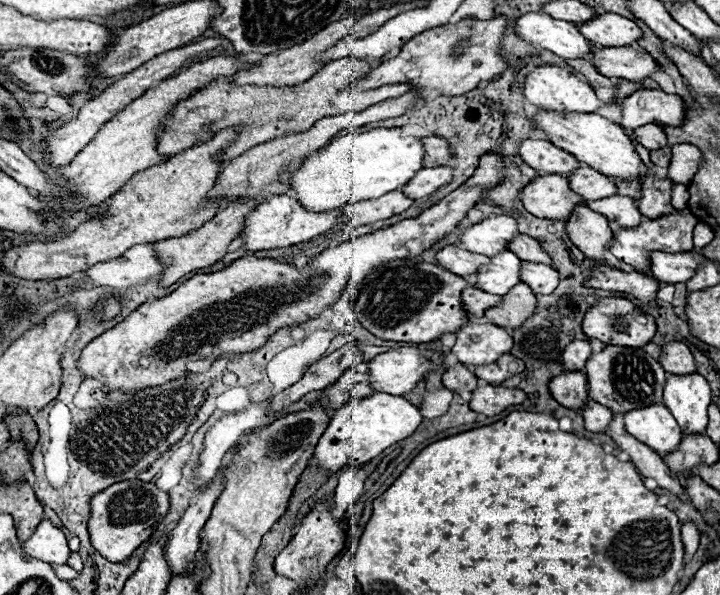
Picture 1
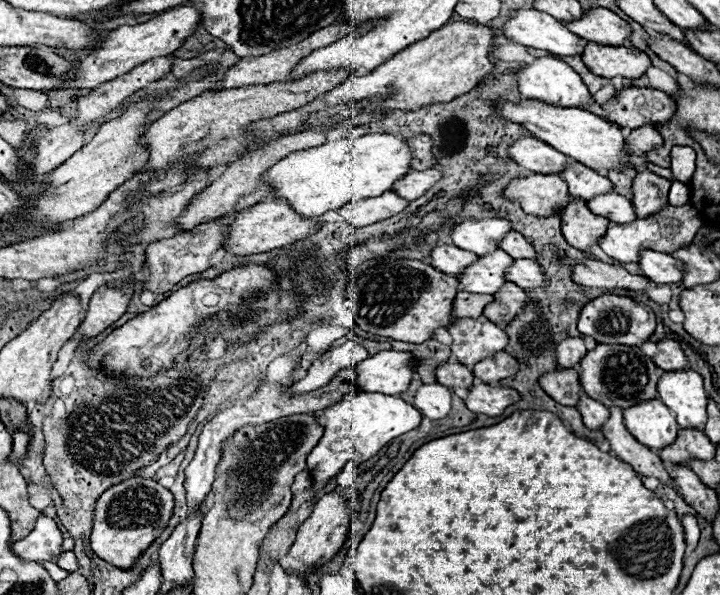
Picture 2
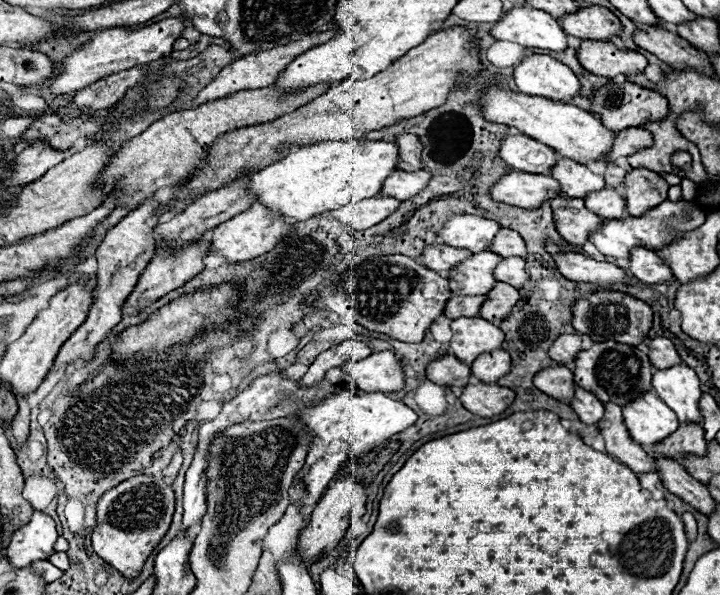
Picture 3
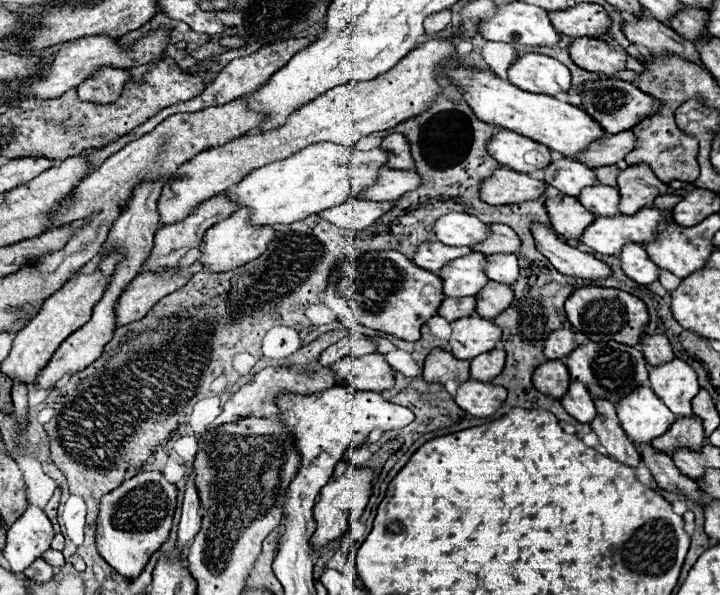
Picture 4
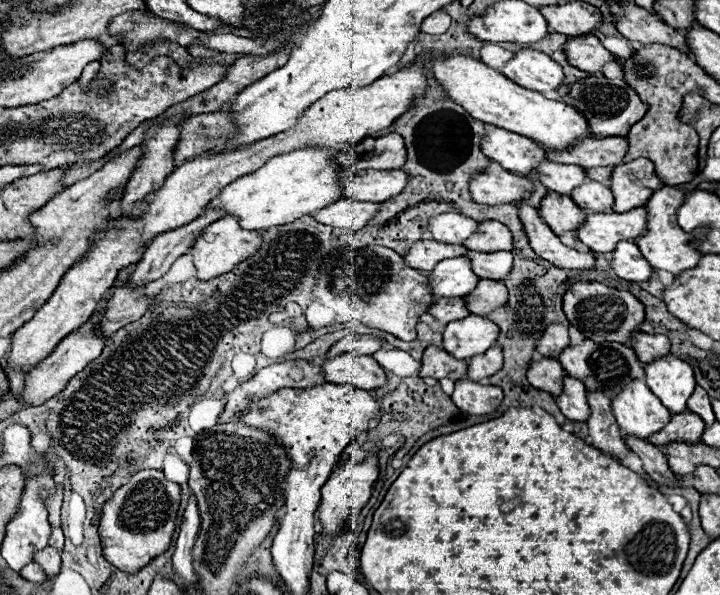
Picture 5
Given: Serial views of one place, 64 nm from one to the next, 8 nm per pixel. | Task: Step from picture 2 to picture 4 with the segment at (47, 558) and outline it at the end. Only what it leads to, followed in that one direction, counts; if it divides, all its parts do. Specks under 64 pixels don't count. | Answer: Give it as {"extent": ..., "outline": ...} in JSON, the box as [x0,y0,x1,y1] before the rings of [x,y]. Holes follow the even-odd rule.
{"extent":[2,504,54,572],"outline":[[[28,504],[24,516],[10,526],[2,554],[14,572],[24,572],[34,560],[42,558],[50,550],[54,534],[52,522],[44,510]]]}

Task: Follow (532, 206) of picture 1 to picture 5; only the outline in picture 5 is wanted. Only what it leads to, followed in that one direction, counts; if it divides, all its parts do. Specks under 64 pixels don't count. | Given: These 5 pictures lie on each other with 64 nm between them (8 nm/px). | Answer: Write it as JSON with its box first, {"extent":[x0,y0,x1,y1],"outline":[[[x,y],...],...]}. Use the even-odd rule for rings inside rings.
{"extent":[470,162,534,206],"outline":[[[492,162],[486,172],[476,174],[470,184],[470,194],[474,202],[498,206],[498,204],[514,204],[534,194],[534,182],[526,176],[516,176],[508,170],[502,170],[496,162]]]}

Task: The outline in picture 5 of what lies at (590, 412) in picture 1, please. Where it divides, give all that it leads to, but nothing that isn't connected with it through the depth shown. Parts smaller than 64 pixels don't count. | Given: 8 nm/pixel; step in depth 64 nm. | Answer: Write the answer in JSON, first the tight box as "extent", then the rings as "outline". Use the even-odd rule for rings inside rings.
{"extent":[556,376,590,422],"outline":[[[564,376],[564,392],[556,398],[562,414],[576,422],[586,422],[590,416],[590,406],[586,400],[586,388],[572,376]]]}

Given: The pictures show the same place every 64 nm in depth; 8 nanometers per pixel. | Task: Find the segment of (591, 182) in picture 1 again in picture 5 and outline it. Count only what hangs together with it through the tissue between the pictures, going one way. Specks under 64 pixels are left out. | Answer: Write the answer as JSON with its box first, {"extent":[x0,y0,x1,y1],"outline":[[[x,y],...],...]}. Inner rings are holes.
{"extent":[538,162,590,196],"outline":[[[544,162],[538,166],[540,182],[558,194],[570,196],[574,188],[590,182],[586,170],[574,164],[558,164],[558,162]]]}

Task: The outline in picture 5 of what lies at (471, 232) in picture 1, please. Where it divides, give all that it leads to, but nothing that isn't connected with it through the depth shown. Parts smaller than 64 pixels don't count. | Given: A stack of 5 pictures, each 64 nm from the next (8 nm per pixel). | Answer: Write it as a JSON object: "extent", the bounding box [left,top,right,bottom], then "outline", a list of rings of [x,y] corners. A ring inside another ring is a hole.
{"extent":[426,212,478,244],"outline":[[[444,212],[440,216],[432,216],[426,230],[438,242],[462,244],[466,238],[470,238],[470,234],[476,234],[478,222],[458,212]]]}

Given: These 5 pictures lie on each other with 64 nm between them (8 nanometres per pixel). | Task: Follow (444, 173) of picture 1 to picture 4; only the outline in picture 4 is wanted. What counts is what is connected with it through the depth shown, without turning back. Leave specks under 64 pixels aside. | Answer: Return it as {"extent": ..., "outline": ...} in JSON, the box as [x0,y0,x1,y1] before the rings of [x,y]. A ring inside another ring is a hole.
{"extent":[358,170,422,202],"outline":[[[386,170],[386,172],[380,172],[378,182],[370,190],[364,190],[358,198],[376,200],[376,202],[382,202],[382,200],[398,200],[406,192],[416,190],[420,184],[422,184],[422,176],[418,172]]]}

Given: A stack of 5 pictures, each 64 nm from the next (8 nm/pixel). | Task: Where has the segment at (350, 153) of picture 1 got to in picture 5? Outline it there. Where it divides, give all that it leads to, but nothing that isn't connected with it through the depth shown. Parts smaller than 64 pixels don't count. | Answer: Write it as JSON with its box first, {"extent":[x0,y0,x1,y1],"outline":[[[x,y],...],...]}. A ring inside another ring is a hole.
{"extent":[212,148,340,230],"outline":[[[304,148],[294,150],[284,156],[270,158],[262,168],[252,174],[246,174],[226,186],[212,202],[212,208],[222,208],[228,214],[238,216],[240,226],[246,230],[266,230],[280,224],[290,224],[306,214],[314,214],[328,204],[340,200],[338,186],[338,164],[332,160],[338,150],[334,148]]]}

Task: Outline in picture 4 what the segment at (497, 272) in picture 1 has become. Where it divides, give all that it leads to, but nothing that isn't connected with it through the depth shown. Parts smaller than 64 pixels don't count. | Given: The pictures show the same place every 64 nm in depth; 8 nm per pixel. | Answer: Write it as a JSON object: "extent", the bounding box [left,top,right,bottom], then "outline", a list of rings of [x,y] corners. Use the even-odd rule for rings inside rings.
{"extent":[438,252,488,298],"outline":[[[472,252],[466,258],[458,258],[446,264],[438,276],[444,280],[444,294],[452,298],[476,296],[488,278],[484,274],[488,258],[482,252]]]}

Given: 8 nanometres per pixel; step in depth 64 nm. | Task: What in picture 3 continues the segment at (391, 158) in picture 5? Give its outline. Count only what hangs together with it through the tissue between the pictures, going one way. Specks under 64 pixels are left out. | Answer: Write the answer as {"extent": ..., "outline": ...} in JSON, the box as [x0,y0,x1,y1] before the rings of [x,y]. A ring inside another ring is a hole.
{"extent":[394,134,424,172],"outline":[[[402,134],[394,142],[398,144],[400,154],[402,154],[400,170],[416,172],[416,170],[424,168],[424,164],[422,164],[422,142],[418,140],[416,134]]]}

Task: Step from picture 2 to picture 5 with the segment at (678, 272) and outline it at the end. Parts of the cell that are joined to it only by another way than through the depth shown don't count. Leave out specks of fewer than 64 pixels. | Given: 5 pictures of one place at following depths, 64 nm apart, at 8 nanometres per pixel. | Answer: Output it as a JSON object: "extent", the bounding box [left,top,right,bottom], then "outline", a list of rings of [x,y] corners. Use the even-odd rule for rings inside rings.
{"extent":[612,242,652,282],"outline":[[[620,242],[612,254],[612,268],[616,274],[630,282],[646,282],[652,276],[652,266],[642,258],[634,242]]]}

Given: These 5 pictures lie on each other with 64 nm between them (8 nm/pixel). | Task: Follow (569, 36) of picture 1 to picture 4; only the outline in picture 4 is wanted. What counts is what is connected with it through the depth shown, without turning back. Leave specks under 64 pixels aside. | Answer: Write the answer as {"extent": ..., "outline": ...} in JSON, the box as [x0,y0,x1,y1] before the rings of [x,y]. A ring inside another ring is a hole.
{"extent":[478,2,560,48],"outline":[[[510,2],[498,6],[494,18],[484,20],[478,30],[486,40],[492,42],[552,48],[560,42],[560,34],[554,30],[548,12],[526,2]]]}

